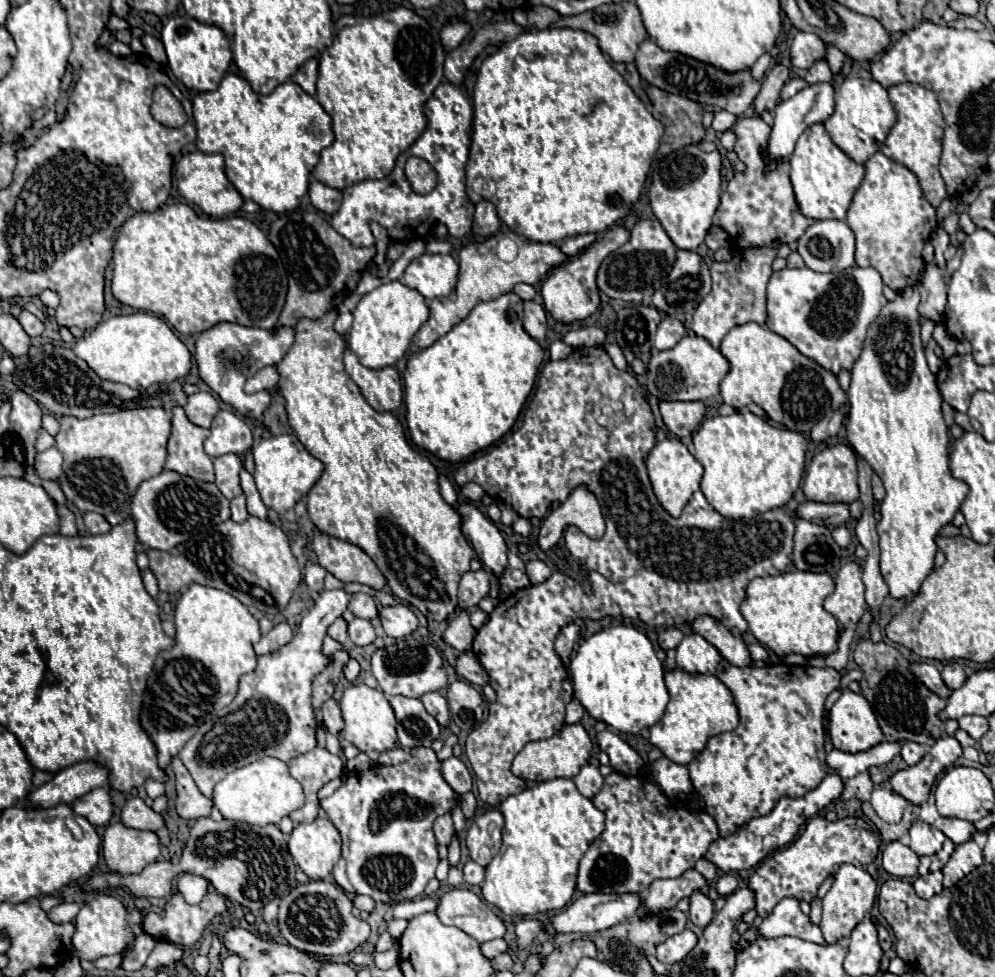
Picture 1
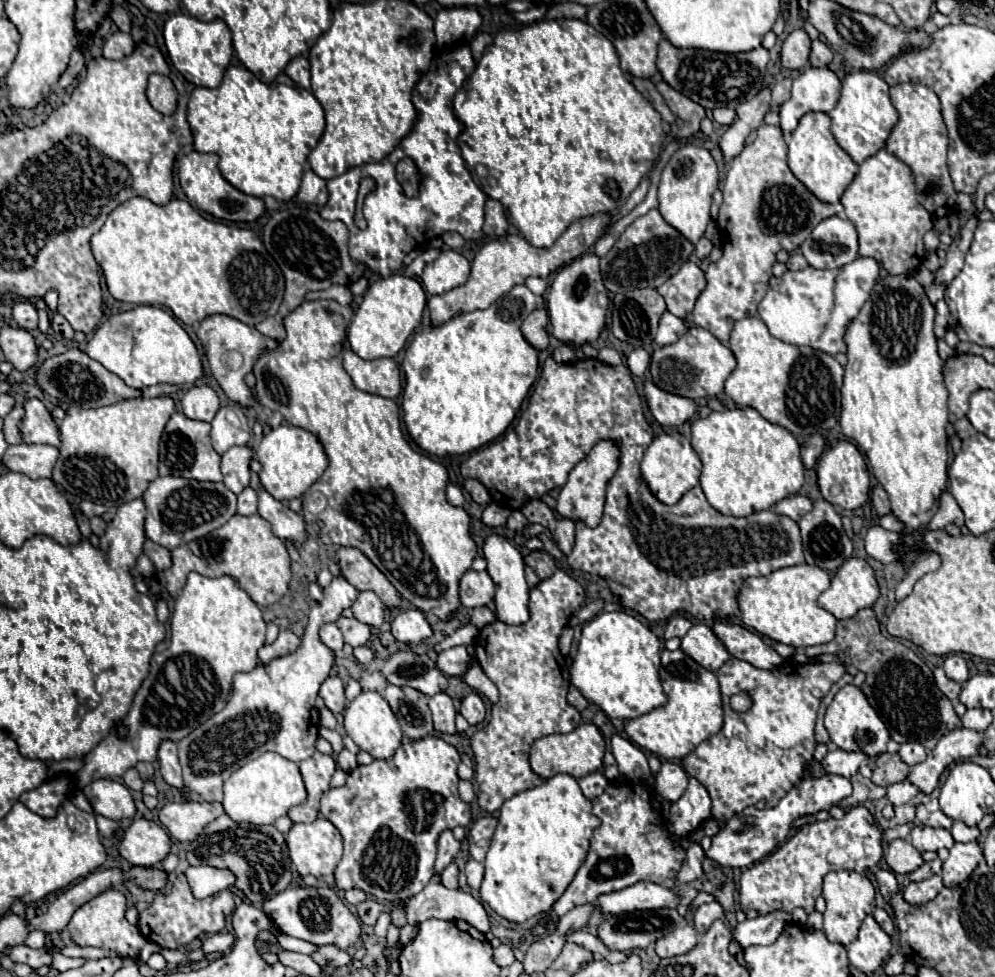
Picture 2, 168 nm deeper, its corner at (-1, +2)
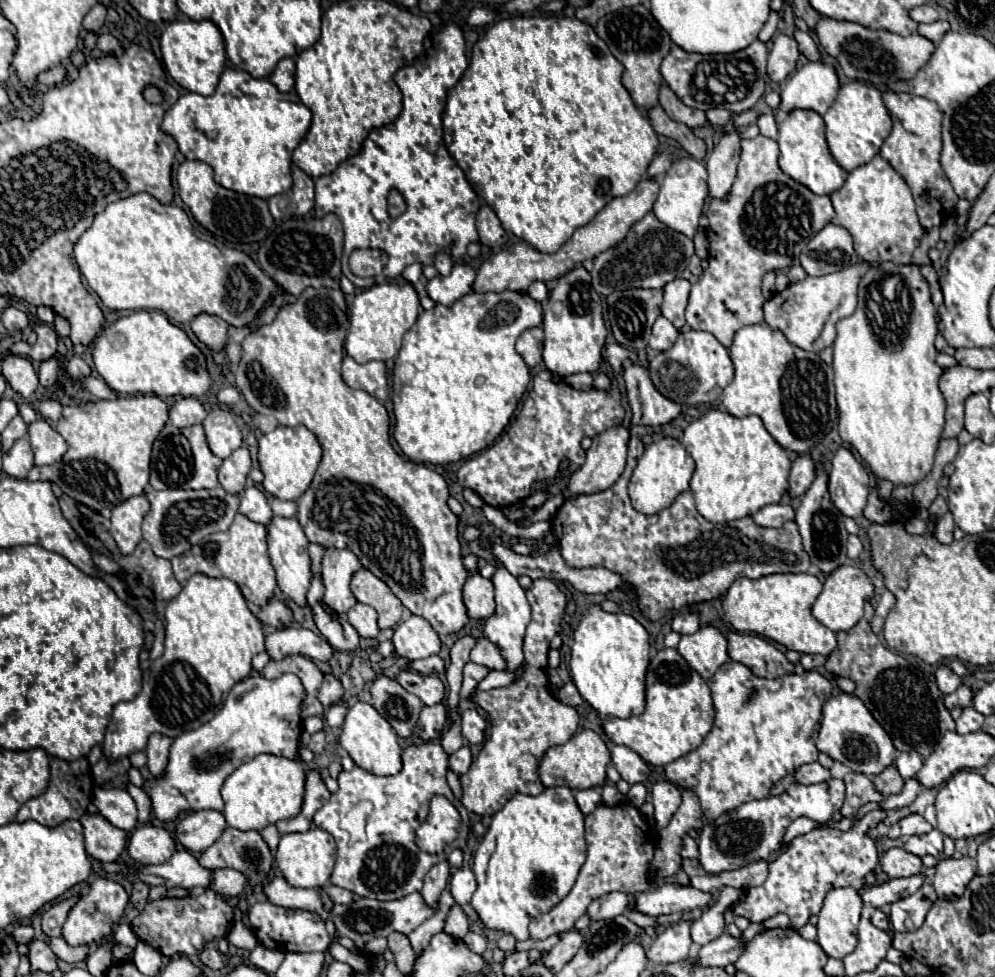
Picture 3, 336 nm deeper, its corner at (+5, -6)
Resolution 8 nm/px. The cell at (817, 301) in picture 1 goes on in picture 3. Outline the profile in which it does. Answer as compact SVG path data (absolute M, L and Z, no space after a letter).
M859 262L835 274L827 274L821 278L807 276L803 282L789 284L787 290L775 294L771 300L765 302L765 322L771 328L781 330L791 344L803 350L821 352L823 348L833 344L833 326L836 326L837 320L856 310L859 278L863 276L863 270L867 270L867 264Z

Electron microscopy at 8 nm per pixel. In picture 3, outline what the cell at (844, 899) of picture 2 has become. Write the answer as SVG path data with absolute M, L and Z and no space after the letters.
M855 888L831 890L817 922L817 944L831 958L843 960L857 946L857 924L863 902Z

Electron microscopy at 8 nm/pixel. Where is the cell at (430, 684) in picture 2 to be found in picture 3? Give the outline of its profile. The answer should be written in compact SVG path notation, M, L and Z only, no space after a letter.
M401 670L397 682L411 694L419 696L427 706L435 706L445 698L445 686L437 674L423 676L413 670Z

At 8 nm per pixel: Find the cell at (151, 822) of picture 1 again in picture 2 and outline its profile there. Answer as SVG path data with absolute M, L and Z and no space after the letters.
M181 802L165 804L159 810L159 824L179 842L189 842L197 836L197 830L223 814L221 804L209 802Z

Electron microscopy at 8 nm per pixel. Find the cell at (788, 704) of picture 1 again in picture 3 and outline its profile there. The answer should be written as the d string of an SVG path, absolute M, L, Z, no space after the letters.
M729 660L713 674L709 688L715 708L713 728L697 750L669 762L665 766L665 776L669 782L693 790L701 802L703 816L707 820L715 820L719 814L725 814L743 802L769 798L769 788L775 782L787 774L793 774L799 766L817 760L819 750L815 746L815 726L821 720L821 708L829 698L831 682L817 670L809 670L801 676L785 674L779 678L759 678L747 666Z

